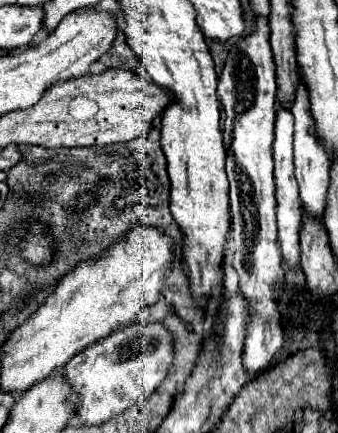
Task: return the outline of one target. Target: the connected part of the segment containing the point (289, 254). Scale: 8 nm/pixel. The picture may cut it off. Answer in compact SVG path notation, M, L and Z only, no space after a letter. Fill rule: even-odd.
M277 108L277 124L275 124L275 142L273 142L273 158L275 158L275 182L277 182L277 224L279 224L279 244L283 258L289 266L299 260L299 226L301 226L301 198L299 186L295 182L293 172L293 132L295 120L289 108Z

